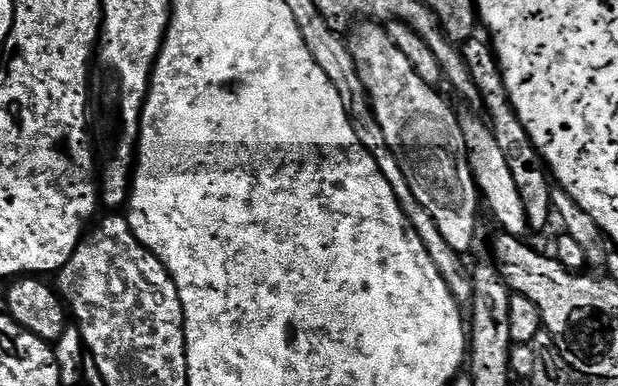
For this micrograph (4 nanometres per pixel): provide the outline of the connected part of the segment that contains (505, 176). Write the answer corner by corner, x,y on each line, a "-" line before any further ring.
463,112
458,115
458,118
463,131
464,144
467,145
473,179
477,181
477,189
484,205
485,202
489,205
494,220
501,225
500,229
504,233
516,238
525,238
530,233
527,212
523,212
523,202
519,197
519,192
515,189
515,180
511,177
511,168
504,158
502,148
495,141
493,130
480,117
477,119
473,115

